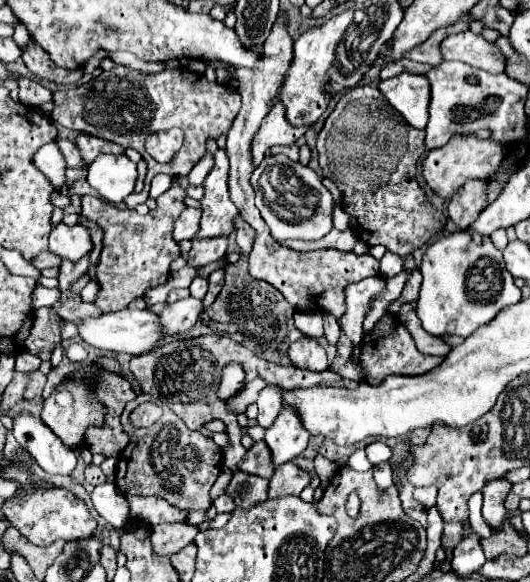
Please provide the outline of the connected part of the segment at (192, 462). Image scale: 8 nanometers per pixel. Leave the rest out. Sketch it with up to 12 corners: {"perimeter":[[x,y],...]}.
{"perimeter":[[166,405],[150,427],[124,407],[130,443],[120,493],[156,495],[180,511],[210,509],[222,449]]}

